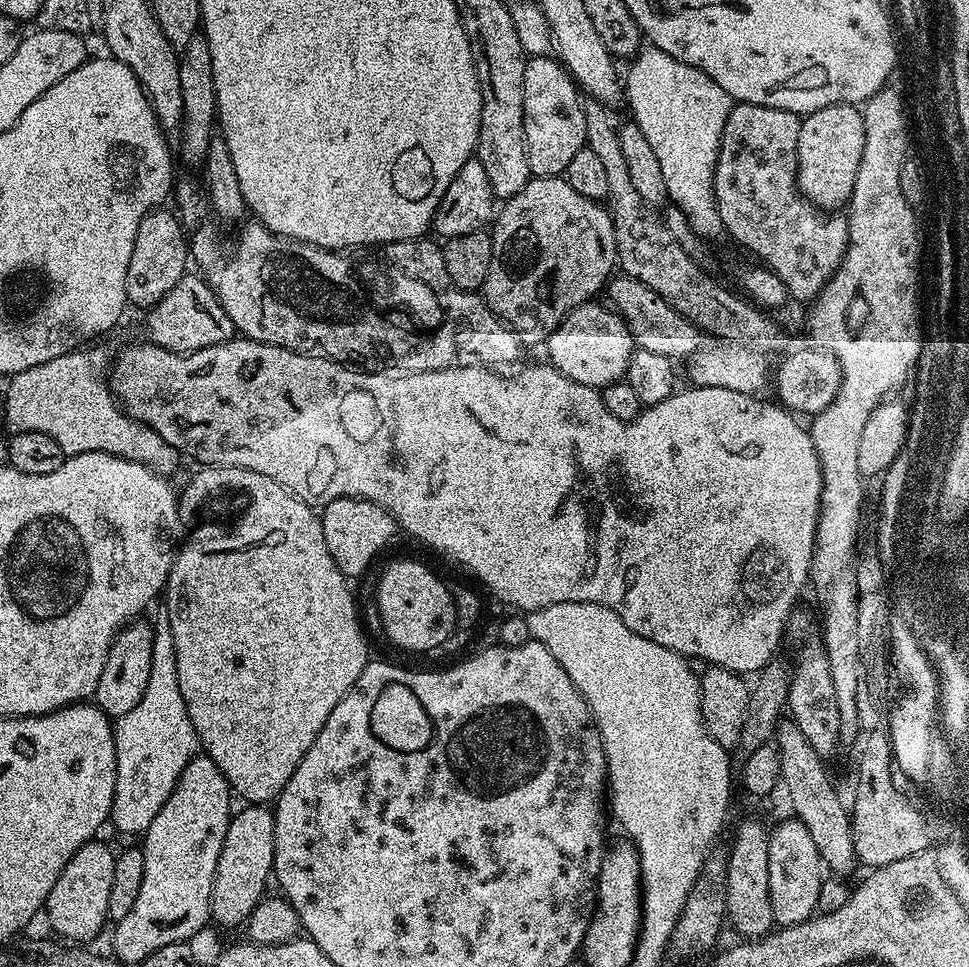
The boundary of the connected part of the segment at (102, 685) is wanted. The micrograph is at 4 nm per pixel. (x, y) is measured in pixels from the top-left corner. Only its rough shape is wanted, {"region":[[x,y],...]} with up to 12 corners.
{"region":[[137,618],[112,639],[94,703],[130,714],[150,682],[153,625]]}

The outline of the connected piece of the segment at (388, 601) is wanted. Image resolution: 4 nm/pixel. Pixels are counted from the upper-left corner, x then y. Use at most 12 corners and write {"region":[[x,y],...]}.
{"region":[[416,560],[381,574],[383,635],[432,652],[458,628],[451,587]]}

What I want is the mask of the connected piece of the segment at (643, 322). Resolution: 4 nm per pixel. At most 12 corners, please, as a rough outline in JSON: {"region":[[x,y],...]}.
{"region":[[620,274],[607,303],[636,348],[673,362],[702,348],[700,329],[650,286]]}

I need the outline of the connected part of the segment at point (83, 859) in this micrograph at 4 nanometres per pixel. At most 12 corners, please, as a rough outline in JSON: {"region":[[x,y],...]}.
{"region":[[83,844],[50,890],[48,924],[88,942],[109,923],[111,852]]}

